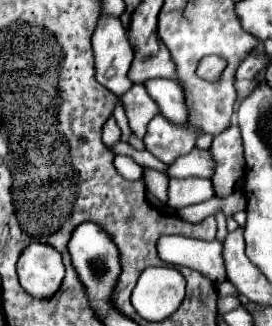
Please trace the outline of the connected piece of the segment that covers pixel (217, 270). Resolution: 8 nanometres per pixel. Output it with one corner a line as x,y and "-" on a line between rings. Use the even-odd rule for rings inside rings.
183,235
161,237
157,241
159,257
169,265
185,265
197,269
199,273
209,275
217,285
225,281
225,265
223,265
223,243
221,241
195,241

